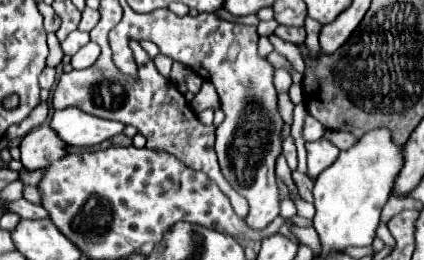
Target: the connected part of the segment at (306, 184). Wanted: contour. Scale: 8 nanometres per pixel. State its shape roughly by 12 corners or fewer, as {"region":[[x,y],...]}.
{"region":[[293,172],[301,198],[313,202],[313,180]]}

